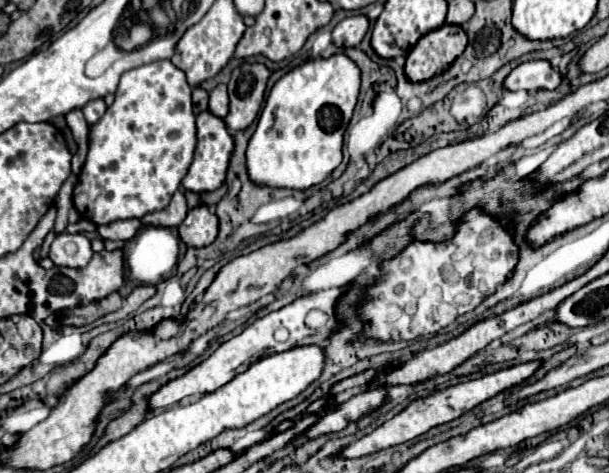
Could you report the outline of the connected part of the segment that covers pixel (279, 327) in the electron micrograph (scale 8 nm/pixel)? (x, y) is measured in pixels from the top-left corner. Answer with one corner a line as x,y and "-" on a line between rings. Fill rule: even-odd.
351,283
347,285
341,285
341,287
333,287
333,289
327,289
327,291
319,291
319,293
313,293
313,295
307,295
307,297
299,297
295,299
293,303
285,305
283,309
279,311
273,311
261,319
257,319
253,325
249,325
241,335
229,339
227,343
223,343
209,359
205,359
203,363
199,363
197,367
193,367
191,371
187,371
183,377
175,379
175,381
169,381
167,385
163,385
151,399
149,399
149,405
151,409
165,409
169,405
173,405
175,401
181,401
183,397
187,395
195,395
195,393
213,393
217,391
219,387
223,387
225,383
229,383
233,377
237,377
239,373
247,371
255,361
267,357
267,355
273,355
273,353
281,353
281,351
287,351
287,349
293,349
293,347
303,347
303,345
319,345
323,343
327,337
331,337
331,333
337,329
337,315
335,315
335,305
339,301
339,297
349,291
-
313,309
321,309
329,315
329,321
323,329
317,329
317,331
311,331
307,325
305,325
305,317
309,311

